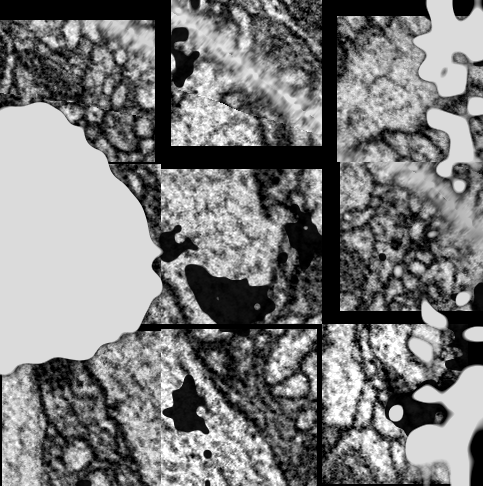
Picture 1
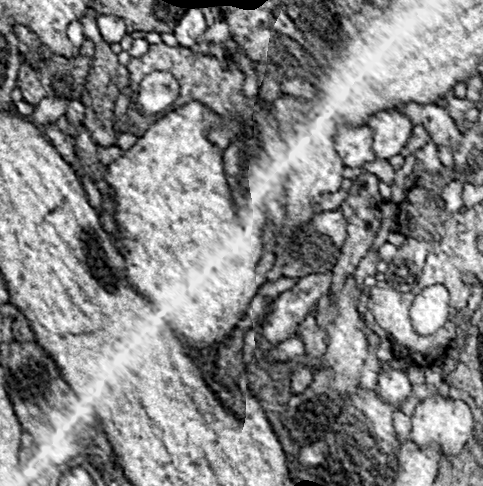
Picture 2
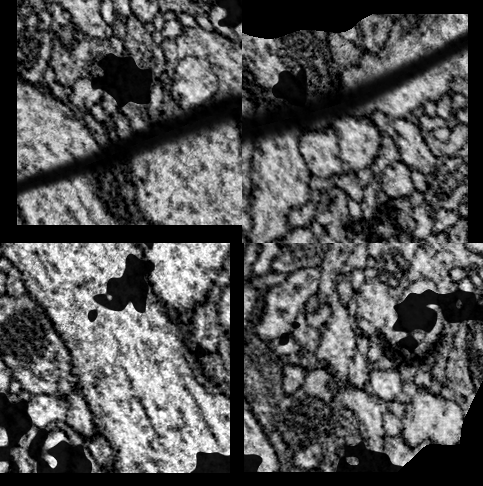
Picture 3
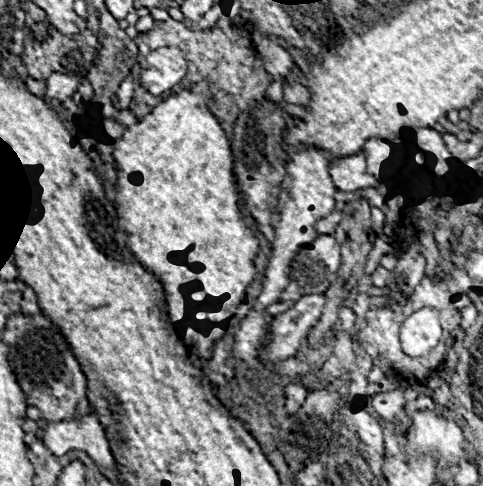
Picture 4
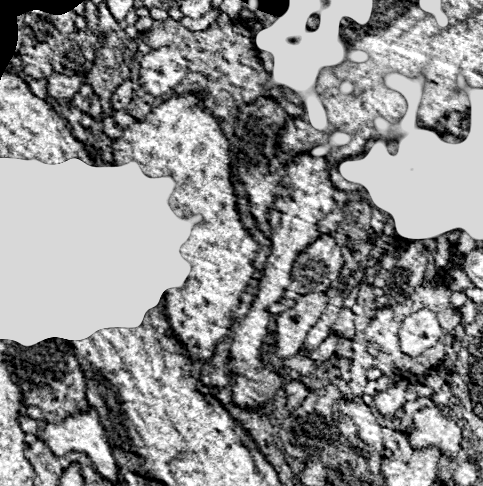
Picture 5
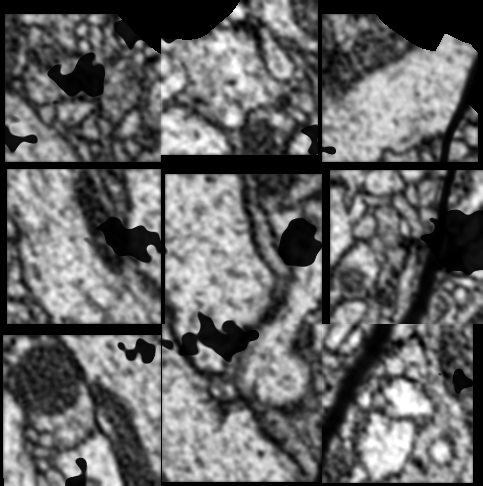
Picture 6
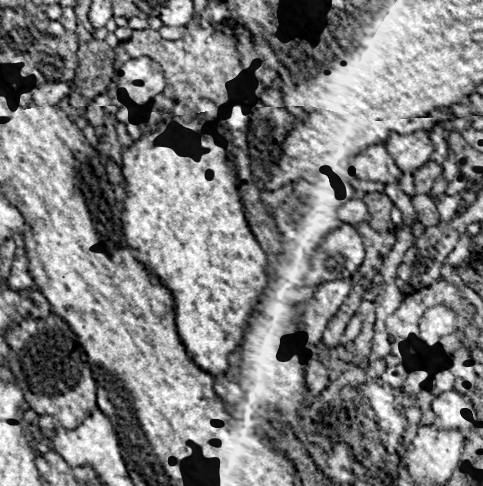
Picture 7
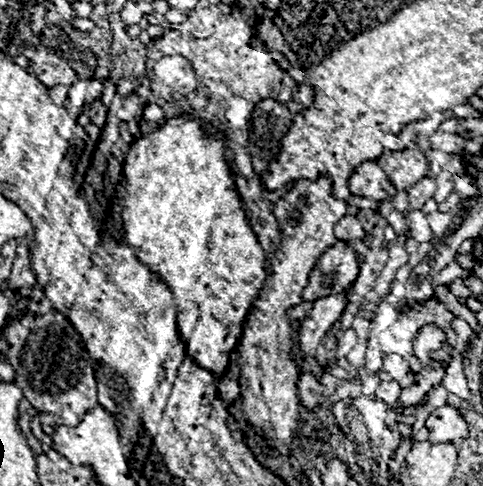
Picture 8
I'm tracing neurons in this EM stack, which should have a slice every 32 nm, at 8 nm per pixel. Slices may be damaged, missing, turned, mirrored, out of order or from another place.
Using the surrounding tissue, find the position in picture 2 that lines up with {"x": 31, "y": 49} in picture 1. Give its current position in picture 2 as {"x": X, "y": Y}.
{"x": 35, "y": 50}

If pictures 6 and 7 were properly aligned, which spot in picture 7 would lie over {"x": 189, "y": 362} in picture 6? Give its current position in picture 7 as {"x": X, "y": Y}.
{"x": 194, "y": 360}

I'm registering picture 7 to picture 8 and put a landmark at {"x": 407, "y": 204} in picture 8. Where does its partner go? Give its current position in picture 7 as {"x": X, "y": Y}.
{"x": 414, "y": 188}

